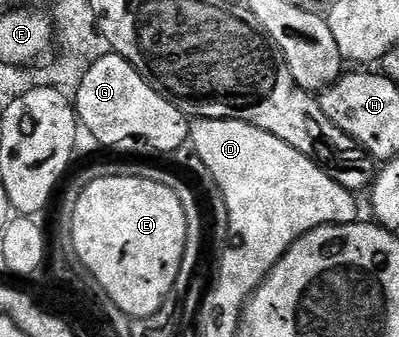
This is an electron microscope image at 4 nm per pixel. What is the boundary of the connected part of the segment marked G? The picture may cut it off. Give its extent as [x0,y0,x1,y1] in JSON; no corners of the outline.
[74,53,190,154]

